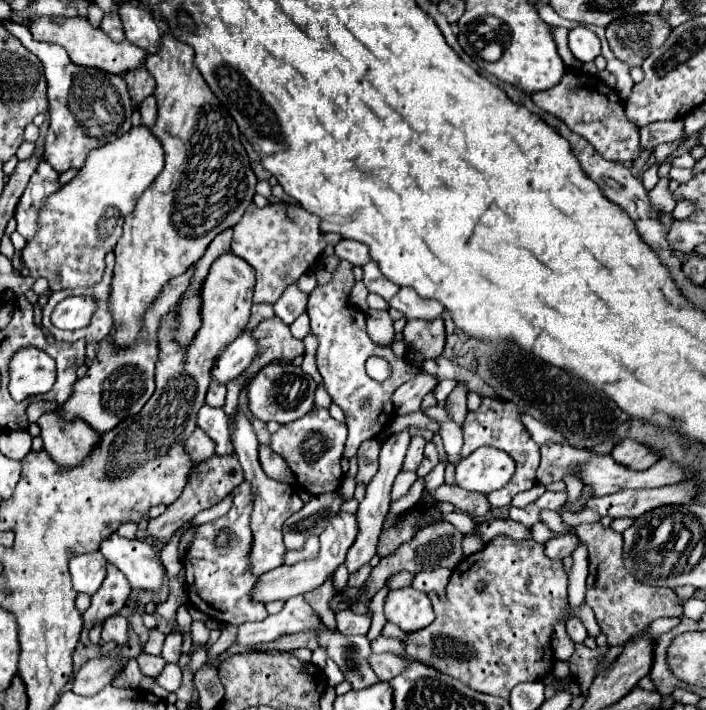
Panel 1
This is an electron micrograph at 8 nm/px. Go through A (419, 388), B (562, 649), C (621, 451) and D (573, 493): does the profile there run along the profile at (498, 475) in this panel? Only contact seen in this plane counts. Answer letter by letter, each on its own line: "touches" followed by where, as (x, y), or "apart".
A: apart
B: apart
C: apart
D: apart

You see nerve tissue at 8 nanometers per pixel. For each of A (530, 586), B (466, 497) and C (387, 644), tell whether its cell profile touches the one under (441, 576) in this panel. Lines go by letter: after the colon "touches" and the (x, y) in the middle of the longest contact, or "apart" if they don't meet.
A: touches (447, 582)
B: apart
C: apart

